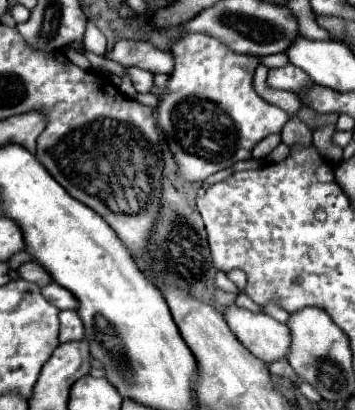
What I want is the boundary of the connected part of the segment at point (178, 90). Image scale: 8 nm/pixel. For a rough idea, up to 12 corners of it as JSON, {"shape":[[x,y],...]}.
{"shape":[[171,41],[157,123],[181,179],[251,159],[289,115],[253,89],[259,57]]}

